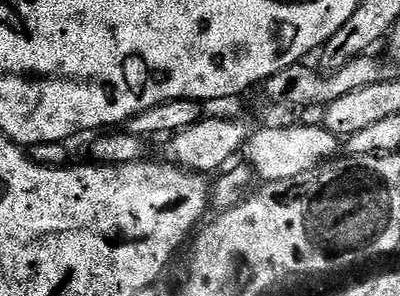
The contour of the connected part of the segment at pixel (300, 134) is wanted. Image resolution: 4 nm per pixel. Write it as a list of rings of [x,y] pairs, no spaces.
[[[268,126],[265,130],[253,129],[248,141],[243,146],[242,158],[252,167],[257,179],[264,182],[290,180],[294,176],[302,176],[302,172],[310,172],[310,168],[331,159],[337,153],[338,139],[335,134],[323,126]]]

